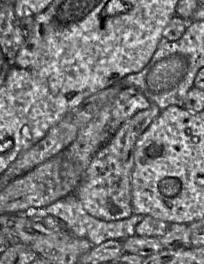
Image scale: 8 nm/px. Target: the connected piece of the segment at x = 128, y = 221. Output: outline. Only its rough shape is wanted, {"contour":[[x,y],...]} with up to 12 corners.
{"contour":[[77,194],[45,207],[67,229],[94,246],[136,235],[145,215],[104,221]]}

